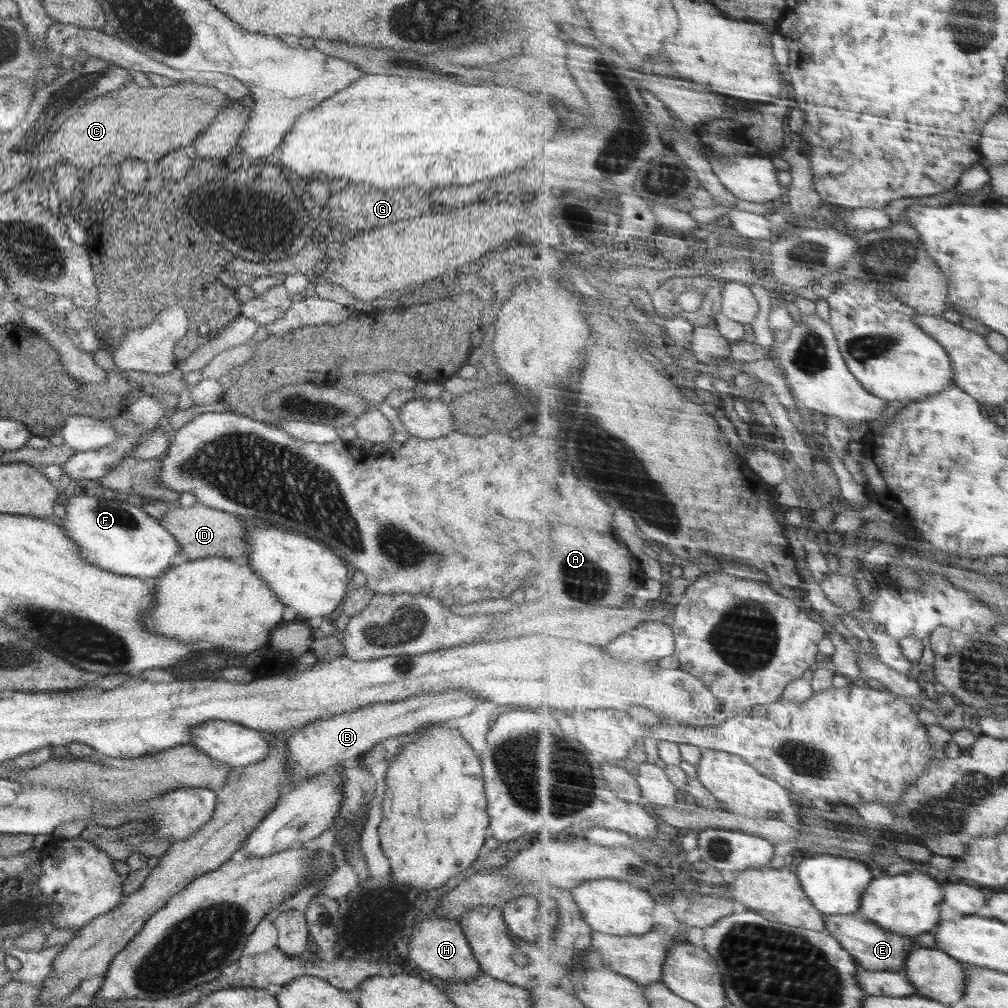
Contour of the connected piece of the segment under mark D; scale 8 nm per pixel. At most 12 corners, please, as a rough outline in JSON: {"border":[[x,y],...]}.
{"border":[[196,502],[158,521],[190,561],[243,561],[244,522]]}

